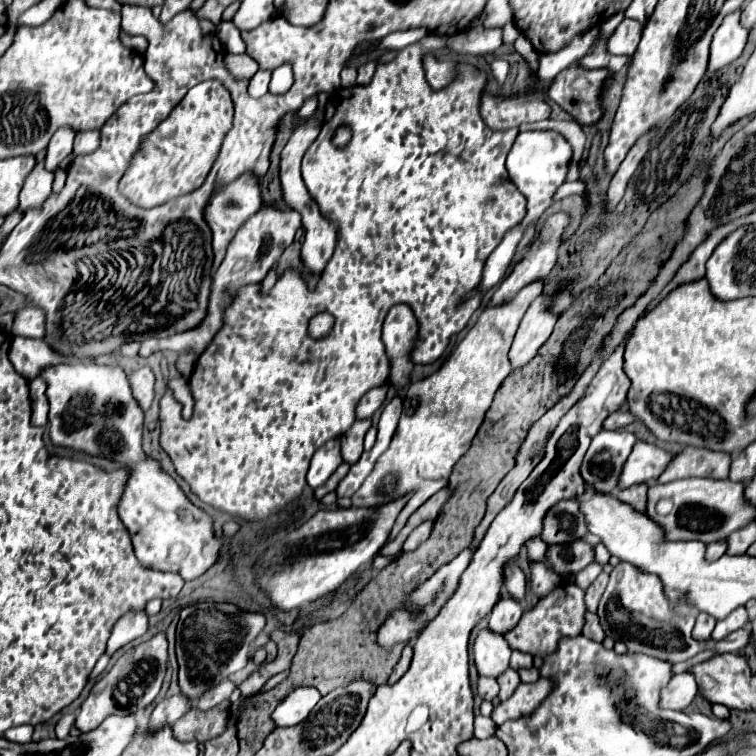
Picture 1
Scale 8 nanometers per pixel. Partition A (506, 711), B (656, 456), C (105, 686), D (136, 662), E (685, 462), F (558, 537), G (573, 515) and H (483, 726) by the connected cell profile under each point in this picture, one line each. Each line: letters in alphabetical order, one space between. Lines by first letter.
A
B
C D
E
F G
H

